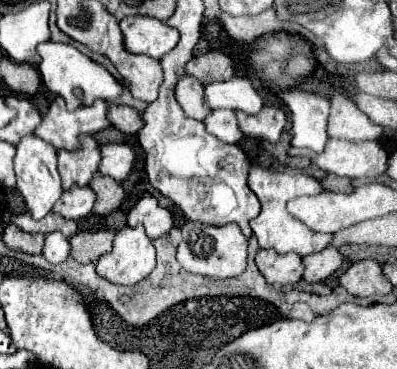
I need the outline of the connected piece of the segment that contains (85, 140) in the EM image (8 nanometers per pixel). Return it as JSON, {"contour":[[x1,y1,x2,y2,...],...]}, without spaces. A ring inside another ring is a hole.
{"contour":[[88,135,88,137,80,137,82,141,82,147,72,153,72,151,58,151,58,171,60,171,60,177,62,177,62,187,68,191,72,185,88,185,92,175,98,171,98,165,100,165,100,143]]}

